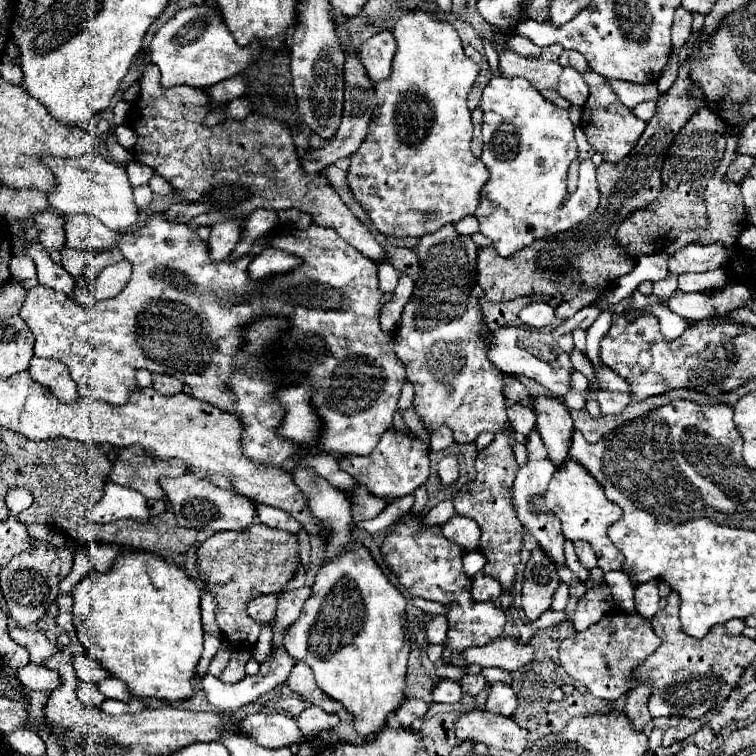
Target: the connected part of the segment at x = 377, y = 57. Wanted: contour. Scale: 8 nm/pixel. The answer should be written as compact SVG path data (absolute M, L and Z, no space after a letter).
M390 29L376 33L362 45L360 61L362 61L362 67L366 69L366 75L372 87L376 87L380 81L390 77L394 53L396 53L396 41Z

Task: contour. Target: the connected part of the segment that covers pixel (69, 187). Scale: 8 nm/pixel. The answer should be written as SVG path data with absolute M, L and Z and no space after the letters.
M86 153L80 159L60 159L60 157L42 157L46 165L54 171L58 181L54 193L48 195L50 207L56 209L58 215L72 215L72 213L90 213L98 217L108 229L122 231L134 227L140 219L140 211L134 203L132 185L126 177L124 165L112 163L102 153Z

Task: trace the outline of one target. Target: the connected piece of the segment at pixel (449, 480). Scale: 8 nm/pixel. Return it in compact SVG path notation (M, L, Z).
M448 455L448 457L440 459L438 475L442 479L442 485L452 485L458 479L458 461L456 461L454 455Z

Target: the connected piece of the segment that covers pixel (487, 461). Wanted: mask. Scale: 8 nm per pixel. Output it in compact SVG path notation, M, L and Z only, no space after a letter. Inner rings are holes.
M512 425L494 435L494 441L488 447L484 447L474 461L478 471L476 479L466 483L454 497L456 513L474 519L480 525L482 535L478 551L488 559L482 573L500 581L502 591L512 591L512 585L516 581L516 571L520 565L520 551L524 545L524 527L520 525L512 505L512 481L520 469L512 451L516 443L514 435L516 433Z

